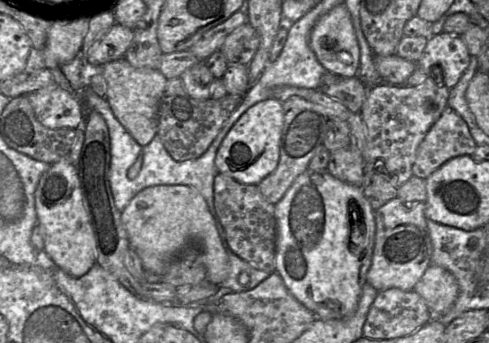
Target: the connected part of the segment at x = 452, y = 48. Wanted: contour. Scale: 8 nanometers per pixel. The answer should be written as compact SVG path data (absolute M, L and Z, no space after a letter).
M442 32L427 40L423 53L415 64L428 75L432 68L439 67L444 86L451 89L469 66L470 57L460 36Z

